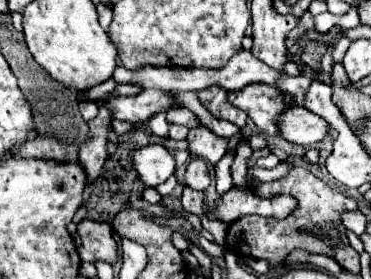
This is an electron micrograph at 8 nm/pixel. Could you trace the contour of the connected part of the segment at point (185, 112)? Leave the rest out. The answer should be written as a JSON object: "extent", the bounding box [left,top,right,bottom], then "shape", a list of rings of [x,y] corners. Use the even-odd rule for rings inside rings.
{"extent":[167,107,200,129],"shape":[[[172,107],[172,109],[169,109],[167,120],[171,124],[185,124],[189,129],[200,125],[196,115],[185,107]]]}

